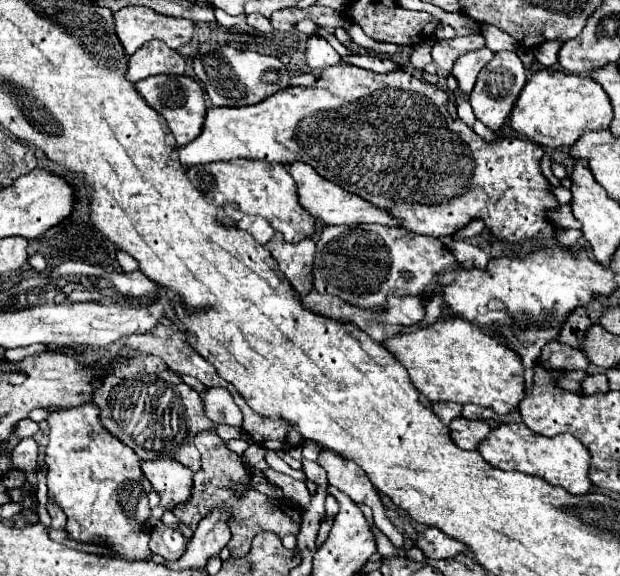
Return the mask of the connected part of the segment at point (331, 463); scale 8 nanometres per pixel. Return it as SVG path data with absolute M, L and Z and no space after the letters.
M320 446L318 464L326 470L328 482L332 486L346 492L356 504L366 504L366 506L372 508L374 524L392 540L394 546L400 548L402 546L402 534L386 518L382 500L380 500L378 492L374 490L370 478L364 474L364 470L358 468L354 462L348 462L342 456L338 456L336 452L332 452L328 448L322 448L322 446Z

